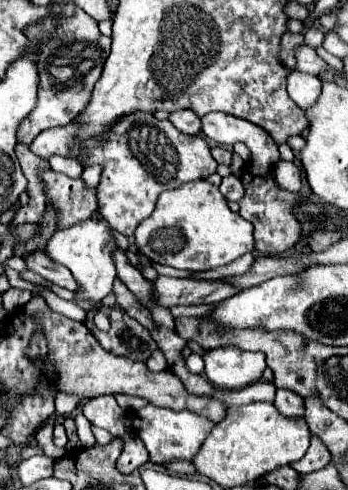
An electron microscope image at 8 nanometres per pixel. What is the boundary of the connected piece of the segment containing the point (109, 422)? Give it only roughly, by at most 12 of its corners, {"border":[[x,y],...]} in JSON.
{"border":[[115,396],[87,400],[83,414],[91,424],[125,436],[129,416]]}

